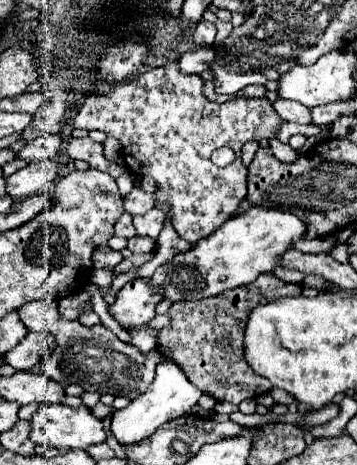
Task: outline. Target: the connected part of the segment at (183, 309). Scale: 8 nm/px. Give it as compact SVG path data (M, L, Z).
M261 274L257 282L249 286L239 286L237 290L225 290L213 298L203 298L195 302L177 302L169 308L169 324L157 334L157 350L169 362L175 362L193 386L215 400L225 400L231 404L241 404L243 400L267 394L273 386L247 370L243 358L243 334L245 322L257 304L265 304L281 296L299 296L301 286L287 284L273 274Z

